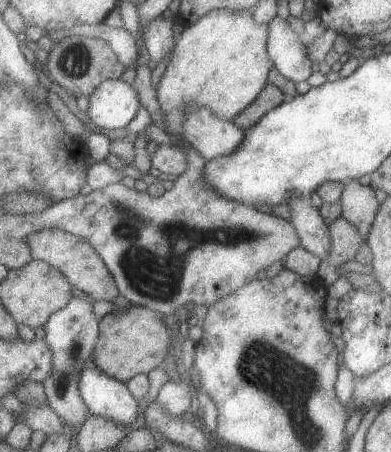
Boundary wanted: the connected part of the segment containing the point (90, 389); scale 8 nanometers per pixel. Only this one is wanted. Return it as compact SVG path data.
M96 351L87 360L80 375L80 392L93 415L113 418L120 424L132 424L140 415L138 399L129 386L109 375L96 364Z

